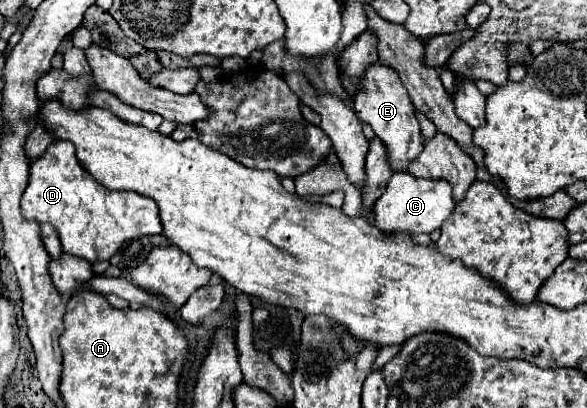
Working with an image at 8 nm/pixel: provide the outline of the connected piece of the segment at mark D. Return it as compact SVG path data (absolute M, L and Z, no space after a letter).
M54 140L46 152L32 162L30 184L22 194L22 216L40 224L50 222L58 230L66 254L80 256L88 262L110 260L126 240L136 236L162 234L158 206L154 206L150 198L134 192L108 190L90 178L76 158L74 144L66 140Z

